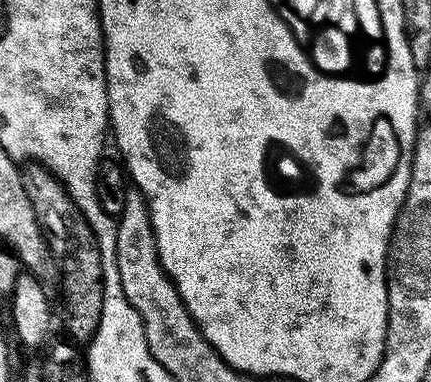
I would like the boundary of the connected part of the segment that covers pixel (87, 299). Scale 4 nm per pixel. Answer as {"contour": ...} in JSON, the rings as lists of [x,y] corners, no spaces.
{"contour":[[[27,164],[22,167],[21,173],[25,196],[29,196],[29,200],[33,204],[35,218],[39,221],[39,227],[43,229],[43,235],[47,237],[47,247],[51,249],[57,278],[59,274],[59,286],[63,289],[63,326],[67,329],[64,330],[66,337],[79,344],[90,343],[95,329],[101,324],[101,308],[103,307],[103,265],[101,264],[97,236],[93,236],[93,228],[89,228],[85,216],[77,208],[77,204],[69,196],[69,192],[47,167]]]}

